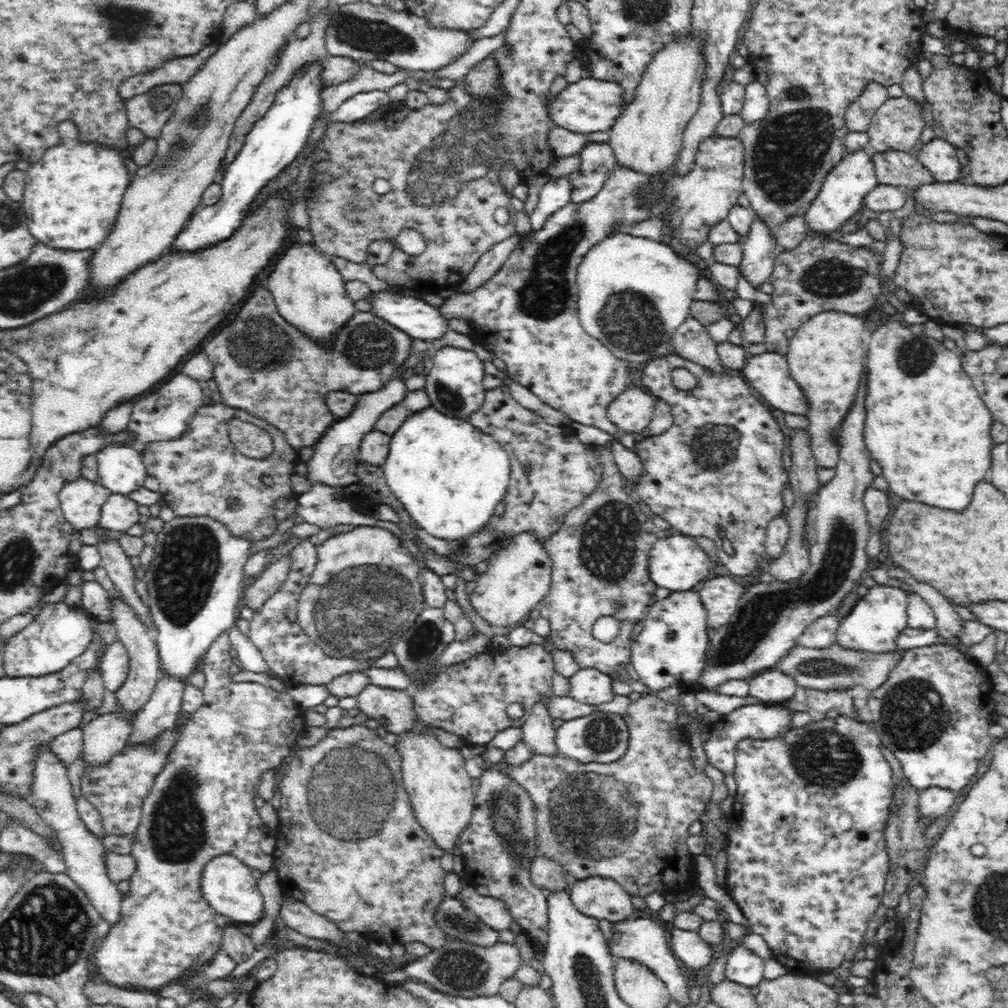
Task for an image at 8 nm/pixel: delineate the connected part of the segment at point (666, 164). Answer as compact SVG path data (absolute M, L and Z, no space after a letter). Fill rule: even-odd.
M686 34L666 45L647 64L642 80L635 88L632 104L627 103L607 132L616 164L652 177L674 165L682 148L686 124L700 106L700 84L704 72L702 54L698 41L692 41Z

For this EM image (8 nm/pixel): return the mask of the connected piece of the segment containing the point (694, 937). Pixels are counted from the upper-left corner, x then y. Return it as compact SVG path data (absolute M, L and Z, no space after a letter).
M672 927L670 944L673 953L687 966L693 969L704 969L712 962L717 954L711 945L706 942L697 932L685 931Z

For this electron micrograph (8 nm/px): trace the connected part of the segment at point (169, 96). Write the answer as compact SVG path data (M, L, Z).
M166 83L132 96L127 100L127 119L130 126L138 128L150 138L157 139L163 126L174 114L175 104L181 94L181 84Z

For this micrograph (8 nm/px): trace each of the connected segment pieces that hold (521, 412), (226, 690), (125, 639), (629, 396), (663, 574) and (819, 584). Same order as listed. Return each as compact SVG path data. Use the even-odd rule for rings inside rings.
M505 385L487 390L483 405L478 412L473 412L469 416L468 421L501 443L511 462L509 485L503 496L504 504L506 504L505 512L500 518L496 515L492 516L488 524L490 528L506 532L506 535L512 537L521 533L534 532L541 540L545 540L559 532L568 511L580 506L601 482L602 467L600 460L594 454L593 446L580 443L578 438L574 438L574 442L562 442L564 436L568 436L570 431L566 431L564 426L558 428L550 426L536 412L520 406L520 403L512 398L509 388ZM526 466L530 468L529 475L524 474Z
M224 630L224 632L220 632L216 636L214 644L210 645L210 648L200 662L199 669L203 670L205 674L203 702L196 712L190 714L190 717L186 720L186 724L182 726L181 736L170 752L170 756L167 756L167 764L164 765L165 768L157 776L154 776L153 788L142 804L140 824L134 830L134 836L131 842L130 854L135 859L136 871L132 874L132 877L128 878L129 888L123 894L122 903L120 904L120 920L108 930L102 943L95 946L93 952L93 958L91 959L92 972L97 972L99 974L98 976L102 976L104 981L108 981L108 983L116 985L116 987L126 989L126 985L132 985L132 988L142 987L142 990L156 992L161 987L175 982L176 976L180 972L188 970L190 966L198 966L198 964L206 962L208 958L212 958L212 956L217 954L221 948L224 928L216 925L214 918L216 918L217 912L203 898L200 887L203 868L210 860L214 860L215 856L229 854L236 857L237 860L242 861L246 866L257 868L264 873L273 870L274 860L272 854L266 855L260 850L260 844L258 843L260 842L260 838L269 832L269 827L262 823L262 819L260 819L260 815L258 815L258 811L254 805L254 798L259 795L259 784L262 774L273 771L275 767L280 765L282 759L288 755L290 747L294 744L295 737L304 734L307 727L301 708L291 699L287 691L282 693L256 682L233 682L230 679L231 674L229 671L229 667L233 663L230 660L231 656L228 653L228 648L230 648L229 634L228 631Z
M118 599L110 600L111 622L117 630L117 640L121 642L129 654L129 671L124 684L114 693L117 704L122 711L138 713L149 701L156 688L160 676L160 663L158 660L158 649L156 648L153 631L139 619L135 611L125 601Z
M632 385L608 405L607 416L617 430L639 433L647 428L656 401L657 398L646 390Z
M661 535L649 552L649 575L651 582L658 587L676 592L689 591L704 581L713 567L710 556L694 541L694 537L684 535L666 537Z
M862 376L862 384L854 397L854 402L858 398L858 408L850 408L842 418L838 431L834 432L834 443L838 444L838 462L834 478L817 491L815 538L814 544L808 548L808 570L795 581L778 585L776 580L772 580L772 583L756 582L746 587L735 614L725 625L726 634L716 634L716 638L709 642L706 666L699 678L703 690L712 691L726 680L748 680L752 674L760 673L764 668L772 669L815 620L837 612L842 600L860 580L860 574L867 569L869 558L866 544L871 528L862 498L875 476L870 470L871 454L865 445L866 408L862 408L862 394L866 394L866 376Z

